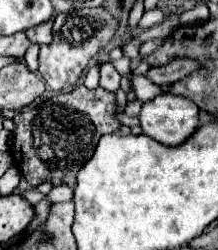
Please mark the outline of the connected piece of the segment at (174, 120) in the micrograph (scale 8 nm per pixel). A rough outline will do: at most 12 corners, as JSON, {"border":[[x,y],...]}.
{"border":[[160,93],[142,105],[144,135],[184,143],[198,127],[198,105]]}

